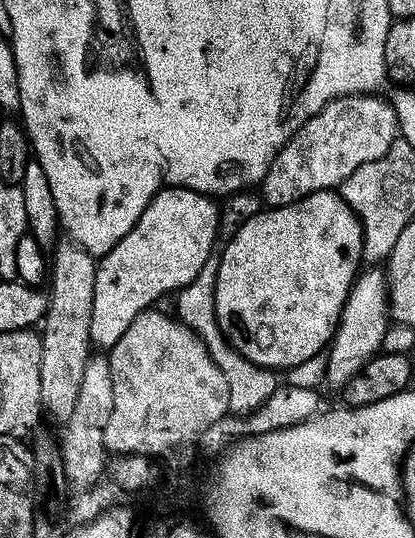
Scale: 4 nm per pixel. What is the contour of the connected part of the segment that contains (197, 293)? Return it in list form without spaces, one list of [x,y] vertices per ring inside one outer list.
[[[210,258],[199,270],[199,274],[187,286],[183,286],[176,293],[177,319],[183,321],[188,328],[197,333],[198,338],[207,346],[211,358],[215,358],[215,366],[223,370],[223,378],[227,378],[227,390],[229,391],[229,412],[233,414],[248,414],[255,411],[275,390],[279,387],[278,373],[272,368],[264,368],[258,364],[252,364],[223,334],[223,330],[217,321],[215,314],[215,278],[217,277],[217,260]]]

